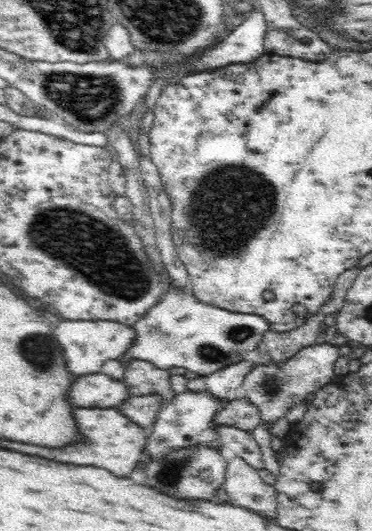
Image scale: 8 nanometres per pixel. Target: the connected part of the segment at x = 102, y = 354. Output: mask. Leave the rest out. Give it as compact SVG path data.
M60 318L57 325L50 325L53 329L55 339L60 343L62 354L66 358L66 371L78 376L80 374L100 373L102 365L110 359L117 357L127 348L127 345L134 340L132 327L126 326L117 321L82 321L76 318L70 321L69 318Z

